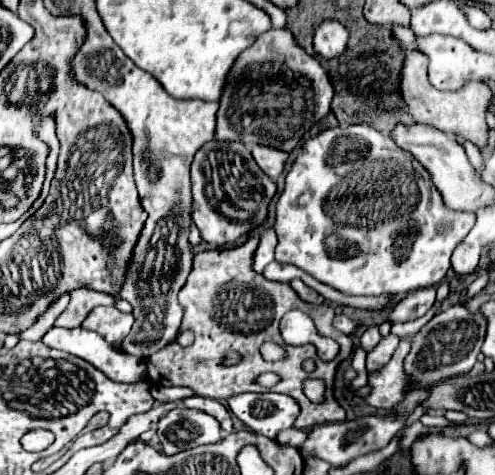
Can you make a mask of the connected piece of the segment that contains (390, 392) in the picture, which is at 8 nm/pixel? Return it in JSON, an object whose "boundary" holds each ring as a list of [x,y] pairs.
{"boundary":[[[401,341],[397,351],[393,353],[391,361],[369,375],[369,385],[373,387],[371,395],[363,401],[367,405],[379,407],[379,409],[395,409],[399,401],[403,401],[403,393],[407,393],[407,373],[403,373],[403,361],[407,357],[407,349],[411,349],[409,341]]]}

